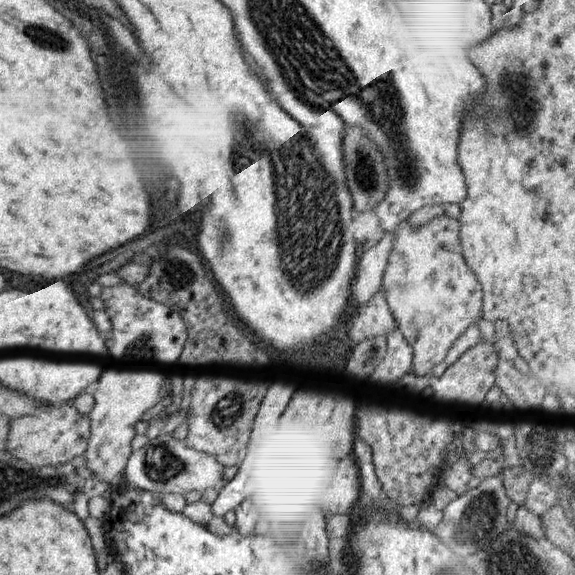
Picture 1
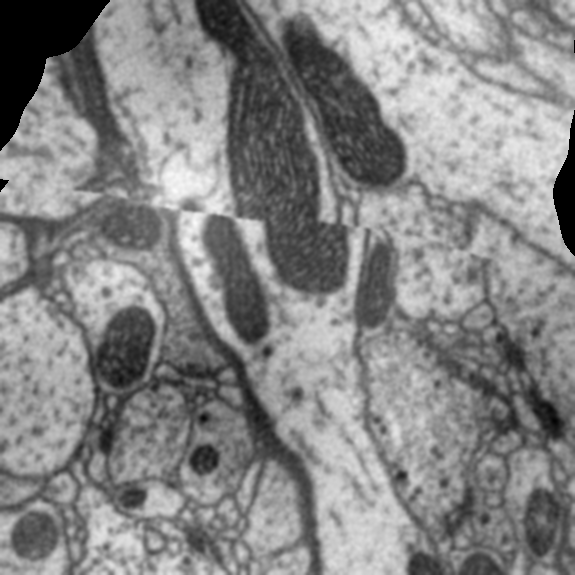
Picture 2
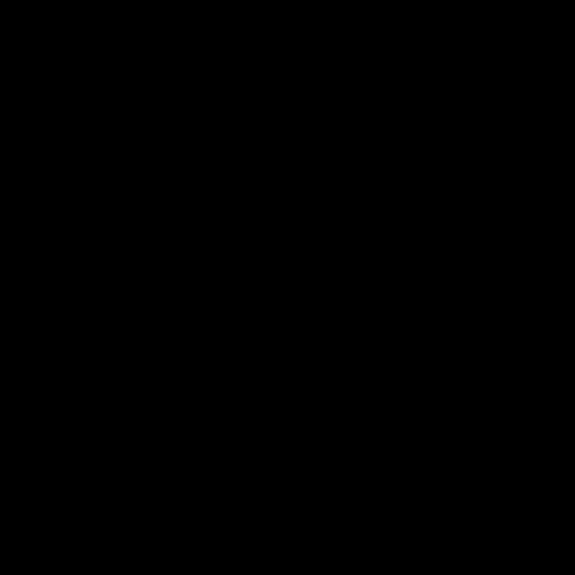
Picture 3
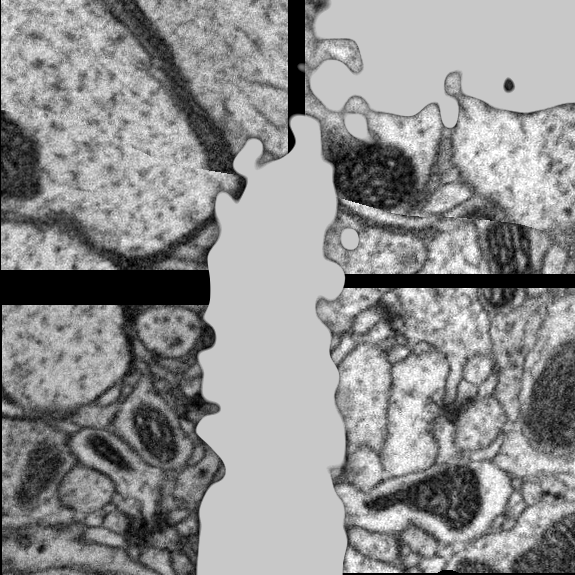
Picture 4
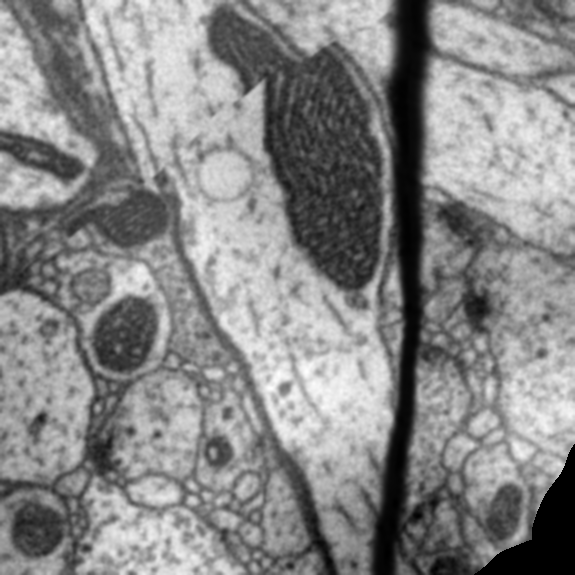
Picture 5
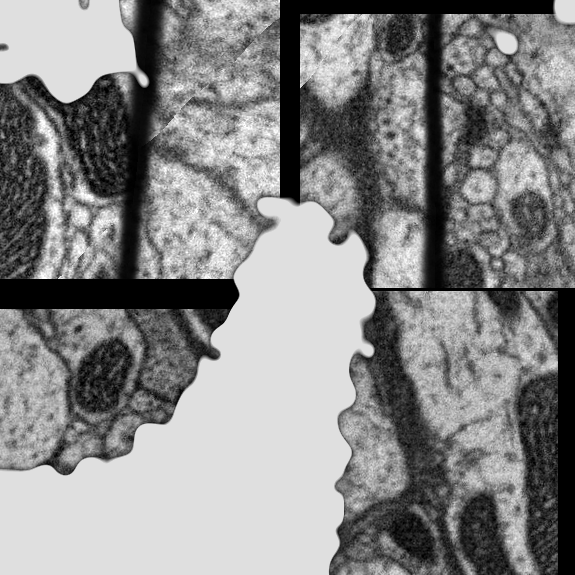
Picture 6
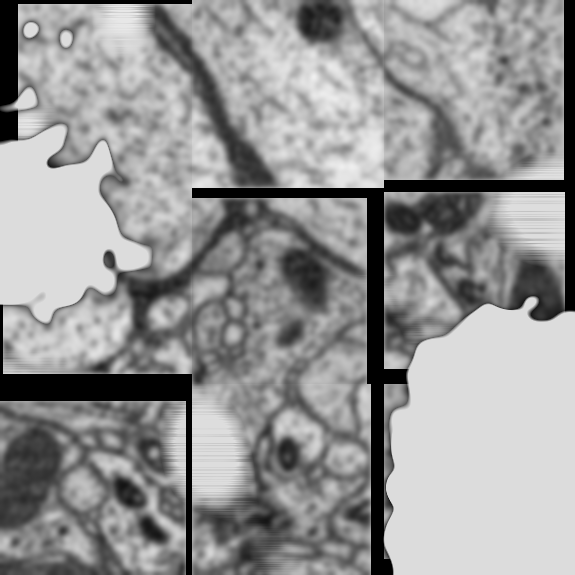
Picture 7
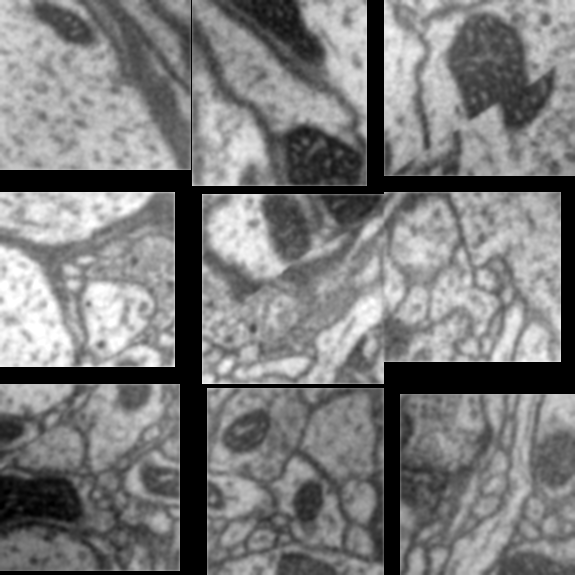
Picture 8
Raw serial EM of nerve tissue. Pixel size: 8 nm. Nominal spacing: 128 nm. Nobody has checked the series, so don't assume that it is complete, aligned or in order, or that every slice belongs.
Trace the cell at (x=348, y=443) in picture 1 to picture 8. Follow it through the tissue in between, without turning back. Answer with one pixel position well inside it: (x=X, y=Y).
(x=341, y=437)

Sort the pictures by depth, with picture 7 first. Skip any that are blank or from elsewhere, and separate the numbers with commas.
7, 4, 8, 1, 6, 2, 5

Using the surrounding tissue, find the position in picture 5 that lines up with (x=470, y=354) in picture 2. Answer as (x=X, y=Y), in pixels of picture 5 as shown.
(x=441, y=341)

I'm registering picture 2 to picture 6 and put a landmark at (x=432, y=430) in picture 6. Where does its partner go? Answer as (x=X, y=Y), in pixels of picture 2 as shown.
(x=143, y=125)

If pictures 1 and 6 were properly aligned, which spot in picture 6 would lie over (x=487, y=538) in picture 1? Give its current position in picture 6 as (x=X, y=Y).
(x=464, y=281)

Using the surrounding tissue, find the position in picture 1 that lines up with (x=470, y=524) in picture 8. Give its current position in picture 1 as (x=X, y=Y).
(x=457, y=490)

